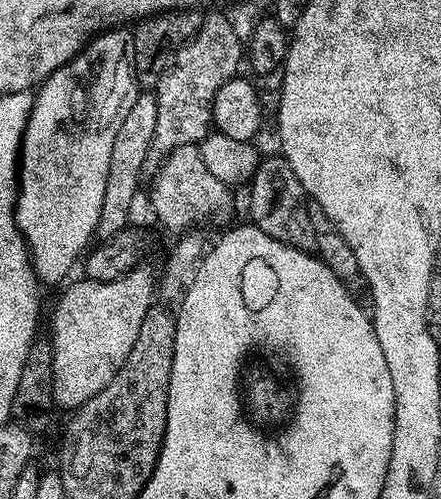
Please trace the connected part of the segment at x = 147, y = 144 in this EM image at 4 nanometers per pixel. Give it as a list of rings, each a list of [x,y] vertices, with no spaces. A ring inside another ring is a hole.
[[[153,93],[138,94],[137,100],[131,106],[126,119],[122,121],[115,141],[111,145],[111,166],[107,168],[107,185],[103,189],[103,207],[99,213],[99,223],[96,234],[101,237],[118,235],[126,230],[129,210],[133,207],[133,198],[137,195],[137,181],[141,169],[145,165],[145,157],[149,157],[153,147],[155,133],[157,96]]]

